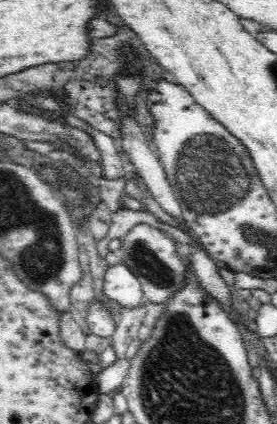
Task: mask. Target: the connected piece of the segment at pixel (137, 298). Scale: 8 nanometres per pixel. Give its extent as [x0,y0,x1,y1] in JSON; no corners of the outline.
[104,264,148,308]

